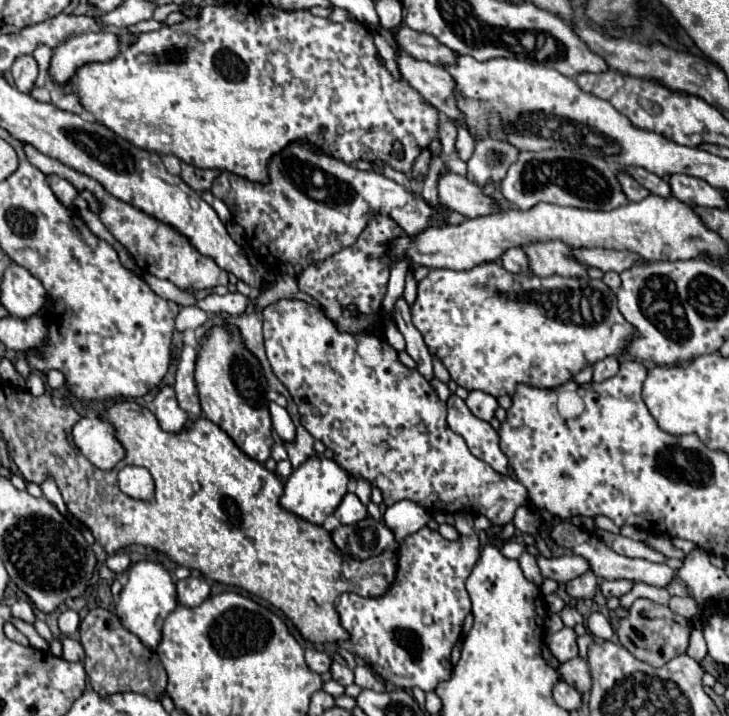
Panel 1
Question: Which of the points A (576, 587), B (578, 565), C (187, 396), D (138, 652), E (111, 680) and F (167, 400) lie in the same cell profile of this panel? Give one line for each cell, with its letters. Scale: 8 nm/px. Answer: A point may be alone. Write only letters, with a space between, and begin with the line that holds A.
A
B
C
D E
F

